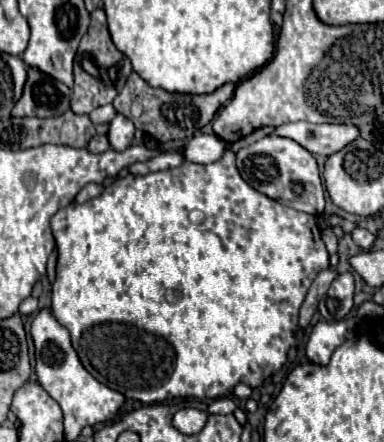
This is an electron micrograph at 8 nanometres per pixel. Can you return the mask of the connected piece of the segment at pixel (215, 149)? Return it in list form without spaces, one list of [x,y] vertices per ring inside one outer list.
[[[196,134],[190,142],[186,142],[184,158],[196,164],[210,164],[218,162],[224,156],[226,142],[214,134]]]

